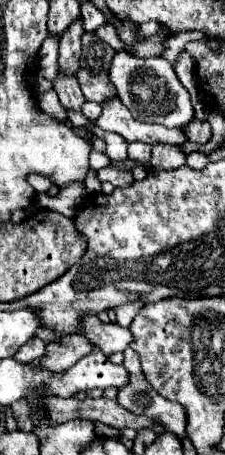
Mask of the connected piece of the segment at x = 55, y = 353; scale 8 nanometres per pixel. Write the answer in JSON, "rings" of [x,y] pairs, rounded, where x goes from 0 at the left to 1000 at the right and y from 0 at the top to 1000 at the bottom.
{"rings":[[[298,736],[280,749],[236,749],[209,754],[209,776],[191,789],[147,793],[156,802],[191,802],[200,811],[307,811],[333,793],[360,785],[396,780],[422,767],[387,741],[342,741],[342,736]]]}

